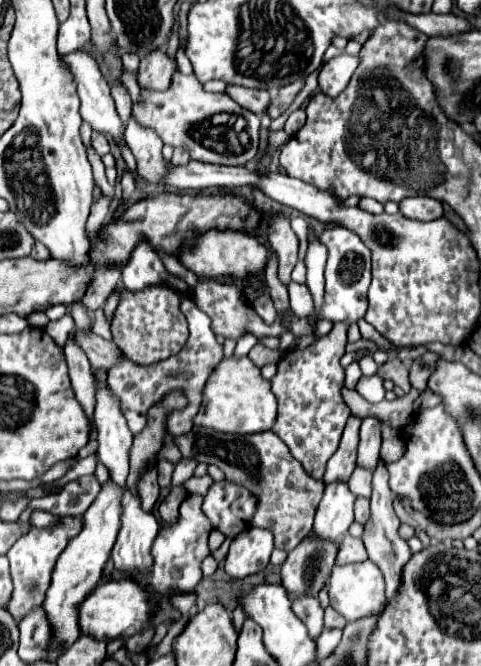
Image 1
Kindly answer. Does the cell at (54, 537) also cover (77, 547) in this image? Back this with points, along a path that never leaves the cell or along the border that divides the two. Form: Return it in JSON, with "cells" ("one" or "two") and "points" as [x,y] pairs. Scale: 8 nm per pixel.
{"cells":"two","points":[[46,593],[51,584],[52,570],[56,565],[58,556],[64,551],[68,542],[74,536],[77,536],[82,529],[81,518]]}

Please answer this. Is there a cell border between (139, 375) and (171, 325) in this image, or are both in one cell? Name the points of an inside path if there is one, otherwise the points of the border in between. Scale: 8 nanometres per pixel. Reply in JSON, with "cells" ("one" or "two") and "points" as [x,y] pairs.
{"cells":"two","points":[[127,359],[136,364],[149,366],[154,364],[154,362],[175,356],[177,353]]}

